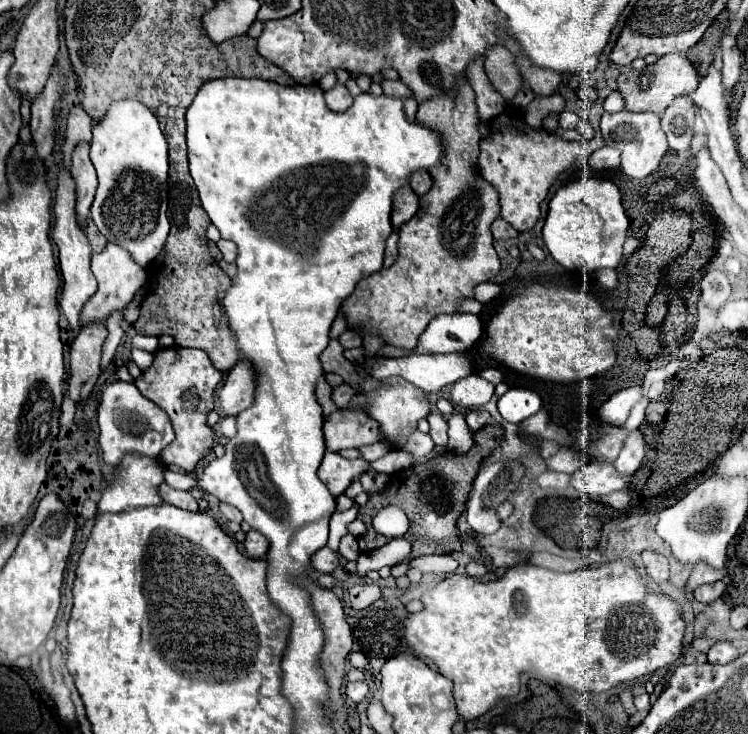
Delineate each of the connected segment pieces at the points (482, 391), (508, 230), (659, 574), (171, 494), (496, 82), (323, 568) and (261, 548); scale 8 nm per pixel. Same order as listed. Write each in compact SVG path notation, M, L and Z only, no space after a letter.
M471 374L453 384L451 404L457 408L479 408L491 400L495 386L481 378L479 374Z
M497 218L491 224L491 234L493 234L493 240L511 240L517 236L517 230L509 226L509 222L505 222L503 218Z
M647 550L641 554L643 564L647 568L647 574L655 580L655 582L665 582L669 580L669 560L657 552L657 550Z
M159 484L159 496L171 506L177 506L189 512L197 512L197 500L191 496L191 492L183 492L183 490L169 488L167 484Z
M493 46L485 54L485 72L495 90L509 102L523 88L523 78L515 66L513 54L505 46Z
M325 546L311 556L311 566L321 574L333 574L341 566L341 560L331 548Z
M251 530L247 532L247 540L245 540L245 554L249 558L265 558L267 556L267 550L269 550L269 540L259 534L257 530Z

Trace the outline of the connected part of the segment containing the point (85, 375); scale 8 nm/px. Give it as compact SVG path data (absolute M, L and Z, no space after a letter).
M99 322L93 326L81 328L77 338L71 344L71 376L67 382L67 398L75 404L87 400L93 392L93 386L99 378L99 360L101 360L101 346L105 342L107 328Z

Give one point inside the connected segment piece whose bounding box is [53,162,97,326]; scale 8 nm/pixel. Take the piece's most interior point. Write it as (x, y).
(79, 284)

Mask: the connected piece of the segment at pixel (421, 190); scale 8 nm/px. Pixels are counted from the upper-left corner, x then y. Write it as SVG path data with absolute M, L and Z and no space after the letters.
M417 170L413 176L411 176L411 188L419 196L423 196L431 186L431 176L425 172L425 170Z

